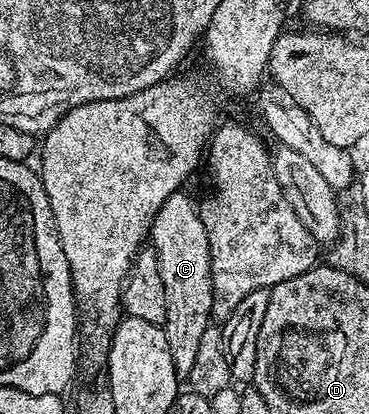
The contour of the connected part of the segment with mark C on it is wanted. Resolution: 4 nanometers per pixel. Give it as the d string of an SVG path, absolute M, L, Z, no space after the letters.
M181 190L164 202L153 220L148 235L151 247L160 260L160 276L168 301L168 316L163 330L168 336L172 360L180 376L189 375L196 360L197 347L204 332L211 325L214 307L214 289L211 286L211 256L207 230L200 220L197 205Z

